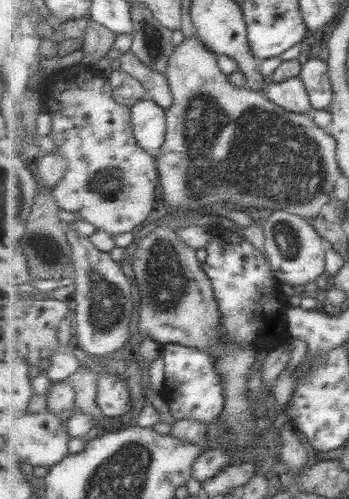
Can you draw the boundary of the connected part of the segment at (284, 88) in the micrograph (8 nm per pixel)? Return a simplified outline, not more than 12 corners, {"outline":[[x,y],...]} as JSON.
{"outline":[[301,75],[282,83],[271,78],[265,93],[284,109],[313,112]]}

